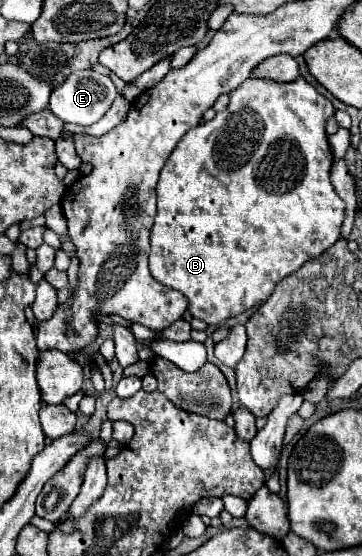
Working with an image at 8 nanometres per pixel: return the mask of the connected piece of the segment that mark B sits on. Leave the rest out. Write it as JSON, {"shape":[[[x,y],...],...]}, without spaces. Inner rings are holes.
{"shape":[[[248,77],[240,87],[236,87],[230,93],[228,109],[222,113],[216,113],[212,121],[202,121],[198,127],[190,129],[182,141],[176,145],[172,155],[168,157],[158,185],[158,213],[154,217],[154,227],[150,235],[150,271],[152,275],[162,283],[170,285],[172,289],[178,289],[188,297],[188,311],[196,317],[206,321],[208,325],[218,325],[230,317],[236,317],[250,307],[266,301],[274,287],[288,277],[290,273],[298,271],[308,259],[318,257],[326,249],[330,249],[340,239],[340,225],[344,221],[344,201],[336,195],[332,183],[330,183],[330,167],[334,163],[334,157],[330,153],[330,143],[326,135],[326,121],[334,115],[332,101],[326,99],[314,85],[310,85],[306,79],[296,79],[292,83],[280,83],[268,77]]]}

